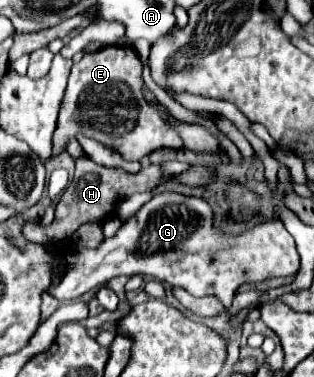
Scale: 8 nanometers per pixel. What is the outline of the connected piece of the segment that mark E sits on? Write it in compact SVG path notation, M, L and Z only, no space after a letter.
M107 45L95 53L87 53L87 55L83 55L83 59L79 63L73 63L67 91L63 95L63 101L61 101L57 129L53 133L51 159L65 153L71 135L77 135L77 133L85 133L89 137L95 137L101 145L119 153L125 161L139 161L141 157L149 155L157 147L181 147L183 145L181 137L165 125L161 113L143 99L143 95L141 95L141 83L143 83L141 81L141 67L143 65L137 59L135 51L131 51L131 47L115 47L115 45Z

